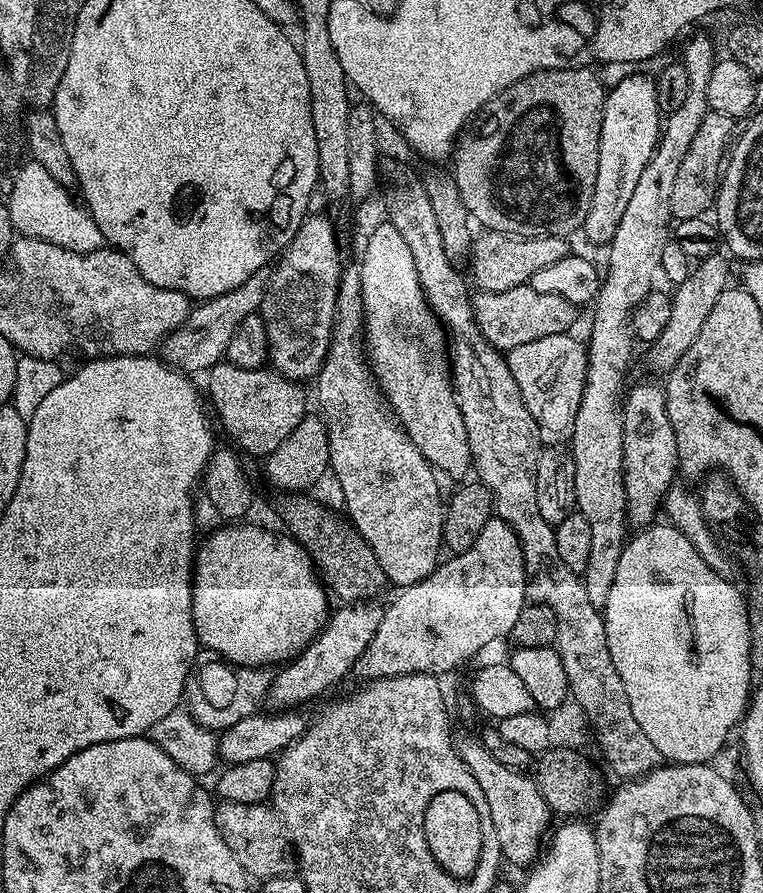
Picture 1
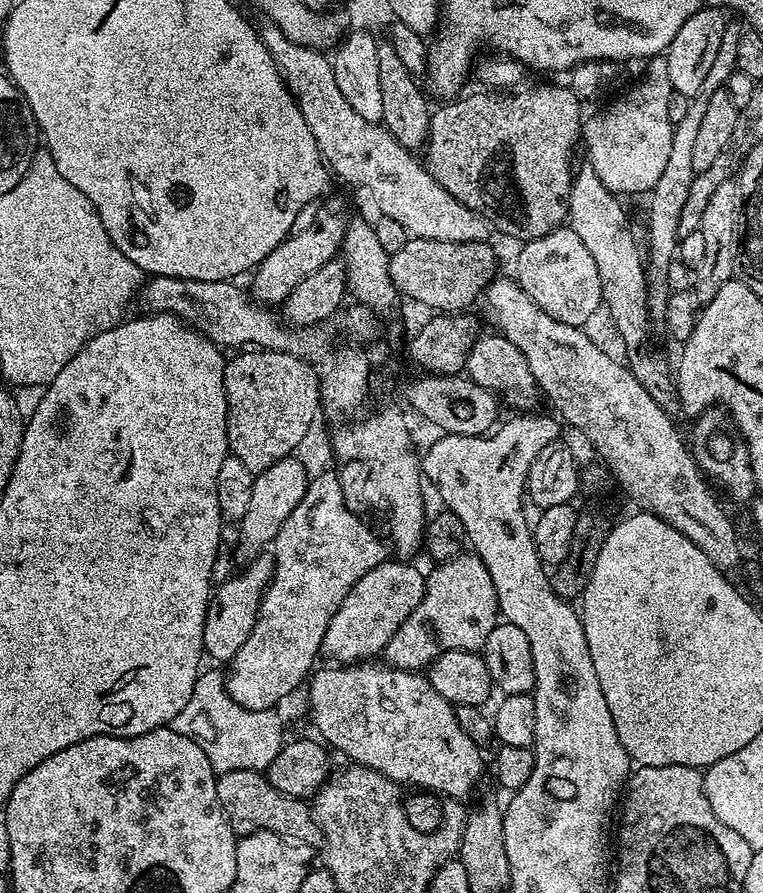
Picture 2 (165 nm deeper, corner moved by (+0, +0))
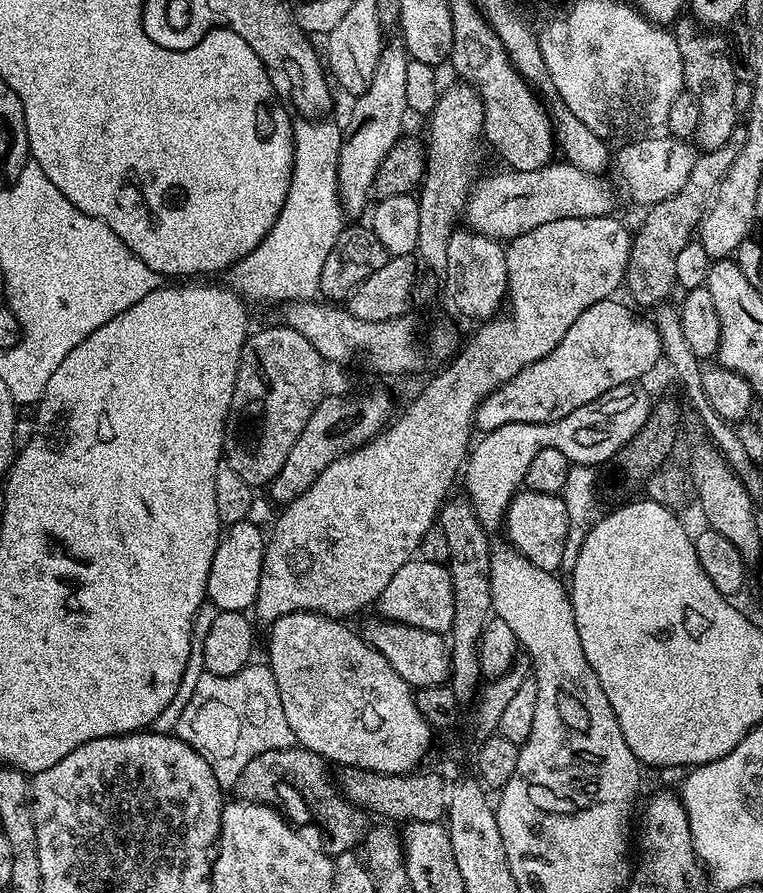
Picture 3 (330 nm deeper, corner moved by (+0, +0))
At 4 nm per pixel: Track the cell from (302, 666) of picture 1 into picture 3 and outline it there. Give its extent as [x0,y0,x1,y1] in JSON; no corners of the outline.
[378,558,454,634]

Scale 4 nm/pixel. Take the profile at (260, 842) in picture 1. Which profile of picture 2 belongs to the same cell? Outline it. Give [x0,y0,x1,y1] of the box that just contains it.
[216,770,324,844]

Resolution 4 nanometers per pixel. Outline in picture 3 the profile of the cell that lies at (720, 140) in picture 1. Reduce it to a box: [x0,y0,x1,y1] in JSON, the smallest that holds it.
[674,14,738,152]

